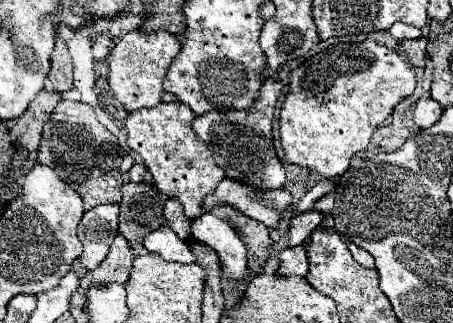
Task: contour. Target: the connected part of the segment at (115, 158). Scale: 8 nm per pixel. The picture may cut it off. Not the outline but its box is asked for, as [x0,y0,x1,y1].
[37,99,121,211]

